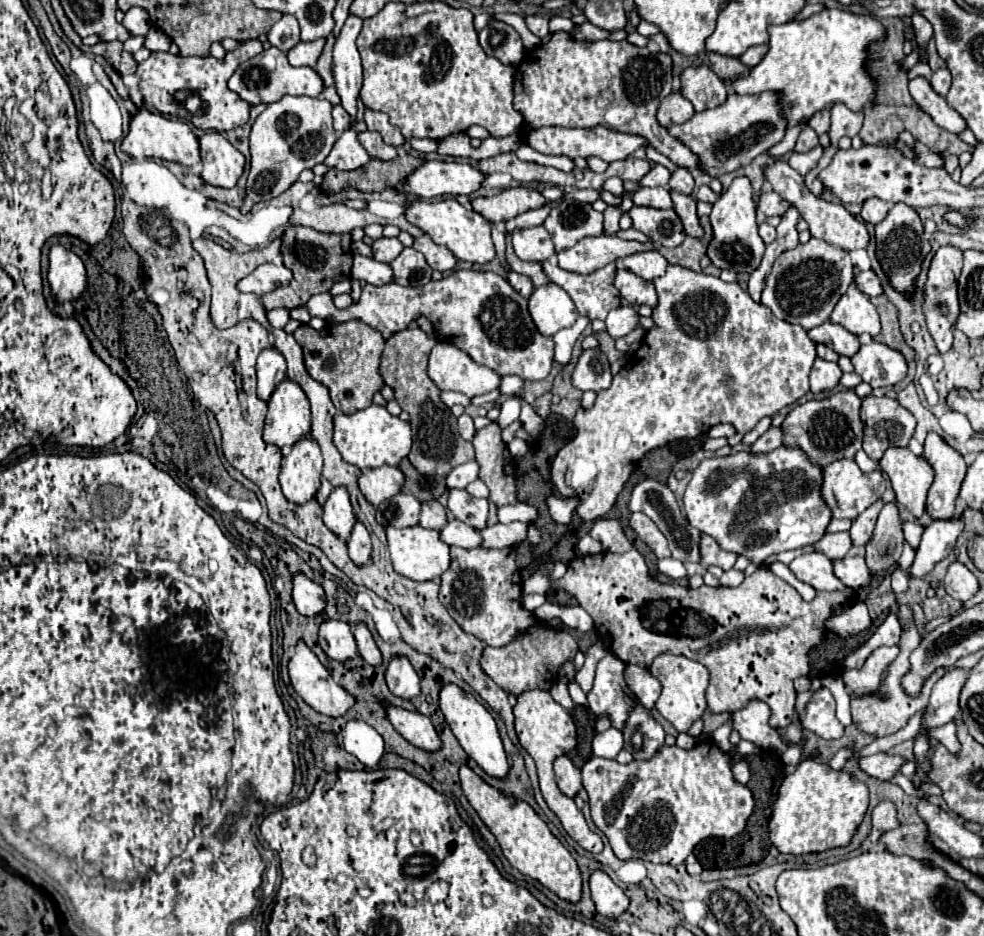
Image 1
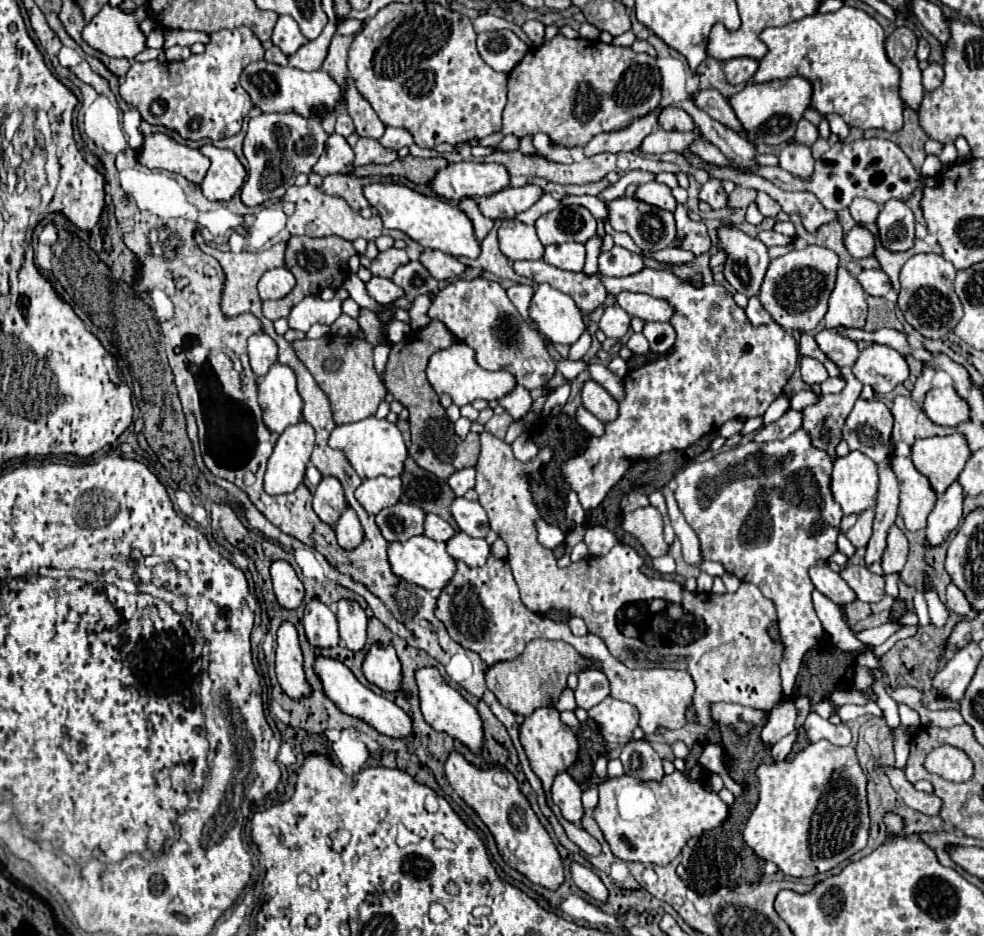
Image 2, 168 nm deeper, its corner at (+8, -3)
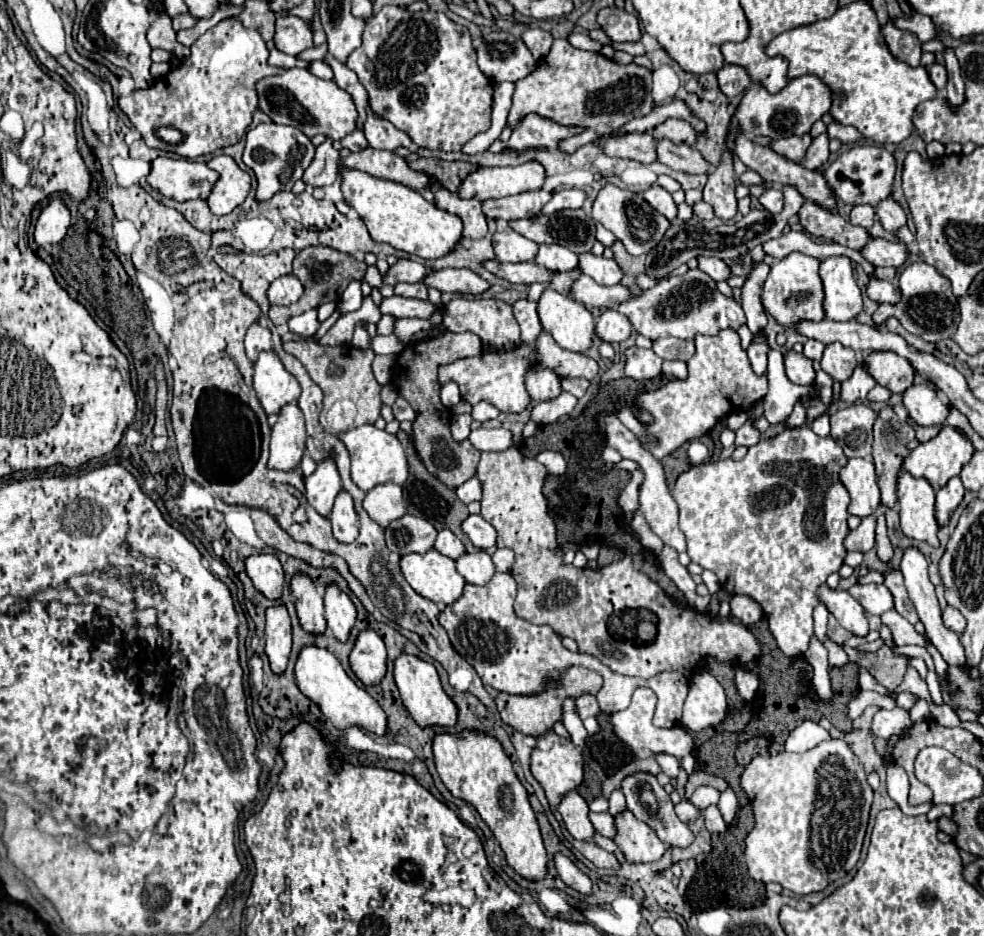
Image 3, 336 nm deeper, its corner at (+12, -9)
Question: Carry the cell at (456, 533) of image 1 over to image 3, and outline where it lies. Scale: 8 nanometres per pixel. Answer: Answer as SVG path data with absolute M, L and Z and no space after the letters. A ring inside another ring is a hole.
M486 551L478 553L466 553L456 561L458 573L466 579L470 585L486 585L496 573L496 567L492 563L492 557Z

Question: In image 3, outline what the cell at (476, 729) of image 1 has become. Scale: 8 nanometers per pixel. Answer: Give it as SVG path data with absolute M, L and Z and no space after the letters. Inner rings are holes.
M406 653L398 655L398 659L394 661L394 683L400 691L404 707L408 709L408 713L420 727L430 727L430 725L452 727L456 723L458 709L456 709L454 701L444 693L436 667L432 663L422 661L416 655L406 655Z

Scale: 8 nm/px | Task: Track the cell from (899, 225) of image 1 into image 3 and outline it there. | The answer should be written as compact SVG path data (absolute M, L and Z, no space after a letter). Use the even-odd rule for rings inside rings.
M892 197L882 199L882 203L876 205L876 215L878 215L882 227L890 233L896 233L902 225L906 225L906 213L900 207L900 203L894 201Z

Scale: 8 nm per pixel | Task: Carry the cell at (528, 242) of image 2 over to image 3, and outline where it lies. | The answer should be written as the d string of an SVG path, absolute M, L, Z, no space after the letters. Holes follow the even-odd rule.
M506 227L502 231L496 231L492 237L492 245L496 251L496 259L502 263L522 263L532 261L538 253L538 245L514 229Z

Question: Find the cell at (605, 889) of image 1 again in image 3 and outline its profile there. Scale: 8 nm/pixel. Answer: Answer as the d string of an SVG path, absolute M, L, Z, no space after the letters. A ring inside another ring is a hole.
M554 853L552 859L554 859L554 865L556 865L556 871L560 873L562 881L564 881L568 887L572 887L572 889L576 889L576 891L580 891L580 893L584 893L584 895L592 893L592 881L588 879L588 875L584 875L566 855Z

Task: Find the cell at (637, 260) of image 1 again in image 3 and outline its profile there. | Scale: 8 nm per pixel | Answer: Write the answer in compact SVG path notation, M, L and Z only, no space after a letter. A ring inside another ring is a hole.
M582 253L578 259L578 269L592 277L598 285L616 285L622 279L622 269L614 259L596 257L592 253Z

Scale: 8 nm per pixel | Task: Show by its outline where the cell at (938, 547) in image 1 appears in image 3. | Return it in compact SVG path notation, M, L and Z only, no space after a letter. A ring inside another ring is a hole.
M958 475L936 491L936 519L940 525L946 525L950 521L950 515L960 505L964 491L966 489Z

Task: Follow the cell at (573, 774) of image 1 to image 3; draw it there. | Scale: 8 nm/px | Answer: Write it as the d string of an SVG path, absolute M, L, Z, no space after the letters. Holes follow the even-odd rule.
M570 791L564 795L564 799L558 805L558 811L566 823L566 829L570 831L570 835L578 841L588 841L594 835L594 827L592 821L588 817L590 809L588 803L580 797L578 791Z

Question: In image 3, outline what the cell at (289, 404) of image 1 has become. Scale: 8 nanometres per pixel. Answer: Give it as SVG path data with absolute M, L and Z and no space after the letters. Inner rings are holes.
M272 349L262 351L254 361L254 391L266 413L278 413L282 405L300 397L298 381L284 369Z

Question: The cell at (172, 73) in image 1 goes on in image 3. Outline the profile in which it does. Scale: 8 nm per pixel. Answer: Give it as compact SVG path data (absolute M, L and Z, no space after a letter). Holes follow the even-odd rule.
M230 17L230 19L220 21L216 27L208 29L202 37L198 37L196 43L192 45L190 57L186 57L180 65L176 65L164 77L156 79L148 89L132 91L128 97L120 97L118 107L126 113L130 123L140 131L148 147L172 151L186 159L196 159L200 155L208 155L228 145L234 145L246 135L246 129L252 123L252 113L258 107L258 93L256 93L258 79L264 79L268 75L280 75L282 71L286 69L268 65L268 47L266 47L266 41L260 37L260 33L244 27L236 17ZM160 127L178 129L184 135L182 143L168 145L160 141L160 137L156 135L156 129Z

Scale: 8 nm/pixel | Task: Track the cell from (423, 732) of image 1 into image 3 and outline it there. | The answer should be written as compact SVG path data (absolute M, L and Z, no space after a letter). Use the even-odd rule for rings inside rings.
M314 645L302 647L302 651L298 653L298 661L294 665L294 675L298 689L320 707L320 711L332 721L336 729L344 731L348 727L360 727L374 735L386 733L386 713L382 711L382 707L346 675L340 661L330 651Z

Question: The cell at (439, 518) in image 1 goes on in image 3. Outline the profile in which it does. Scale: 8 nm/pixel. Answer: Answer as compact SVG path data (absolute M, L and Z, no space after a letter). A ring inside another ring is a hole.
M444 529L444 531L438 533L434 549L440 551L442 555L450 557L450 559L460 559L466 553L466 547L462 545L462 541L452 531L448 531L448 529Z

